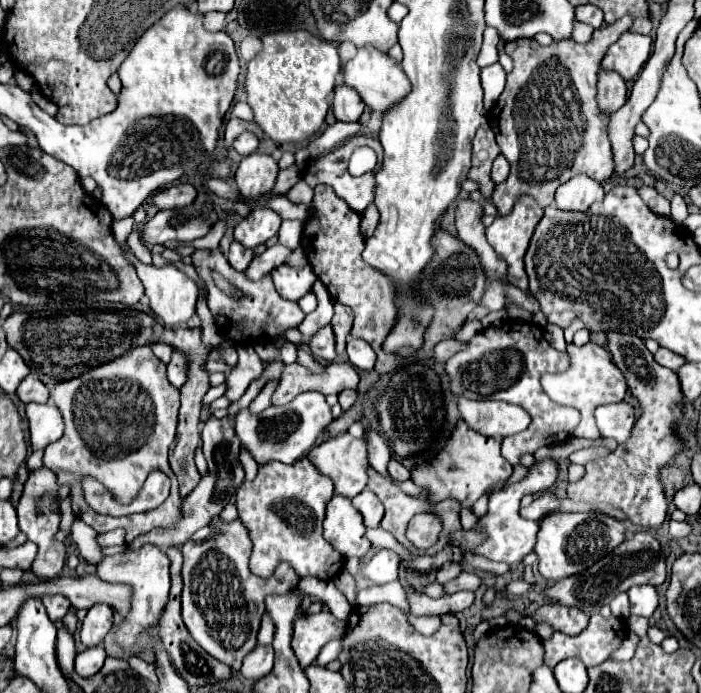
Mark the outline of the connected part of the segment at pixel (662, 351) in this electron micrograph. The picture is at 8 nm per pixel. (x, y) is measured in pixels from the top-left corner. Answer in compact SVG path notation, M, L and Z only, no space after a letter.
M659 348L653 356L655 356L655 360L657 360L661 366L665 366L665 368L669 368L669 370L673 370L673 372L677 372L677 370L685 364L683 356L679 356L679 354L675 354L675 352L667 350L667 348Z

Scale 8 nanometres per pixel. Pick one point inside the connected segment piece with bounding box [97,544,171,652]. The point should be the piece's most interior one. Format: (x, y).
(146, 570)

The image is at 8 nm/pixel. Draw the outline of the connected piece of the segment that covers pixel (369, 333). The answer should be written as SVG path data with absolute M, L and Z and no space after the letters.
M317 186L315 188L315 198L313 198L315 210L319 216L315 220L305 222L303 230L303 250L305 256L317 274L317 278L327 286L331 298L335 302L347 304L355 312L355 324L351 330L353 338L363 338L367 340L373 350L377 352L377 364L375 370L379 374L391 374L397 366L403 364L403 356L391 354L391 358L381 350L383 340L389 336L391 328L395 326L397 320L397 308L395 308L395 284L391 284L391 278L383 276L377 268L371 268L363 258L361 252L365 248L365 238L361 234L361 214L351 212L347 204L335 196L335 192L327 186Z

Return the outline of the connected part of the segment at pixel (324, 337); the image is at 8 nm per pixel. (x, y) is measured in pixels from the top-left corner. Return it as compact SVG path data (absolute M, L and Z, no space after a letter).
M323 326L311 340L309 340L309 348L315 360L319 362L335 362L337 352L335 352L335 338L333 338L333 330L331 326Z

